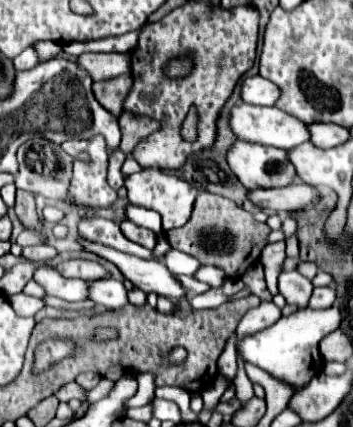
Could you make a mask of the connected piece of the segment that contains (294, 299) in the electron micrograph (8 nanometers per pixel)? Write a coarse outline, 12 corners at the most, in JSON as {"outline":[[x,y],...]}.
{"outline":[[296,270],[278,278],[280,294],[288,304],[308,306],[312,282]]}

